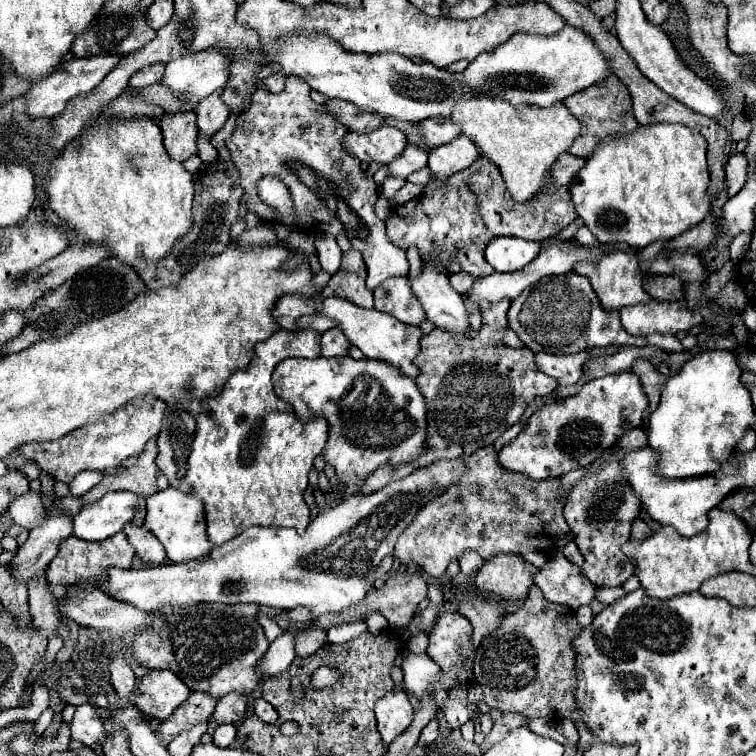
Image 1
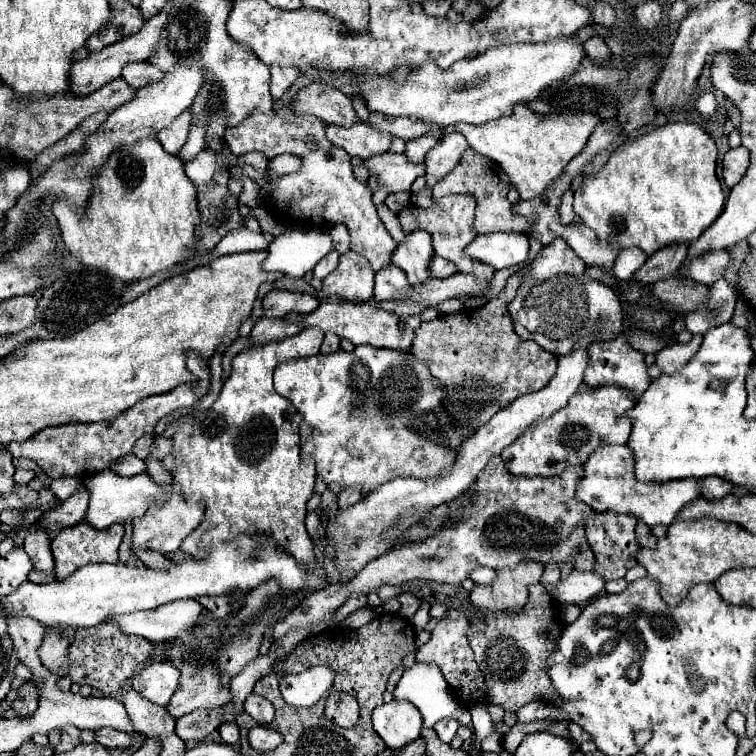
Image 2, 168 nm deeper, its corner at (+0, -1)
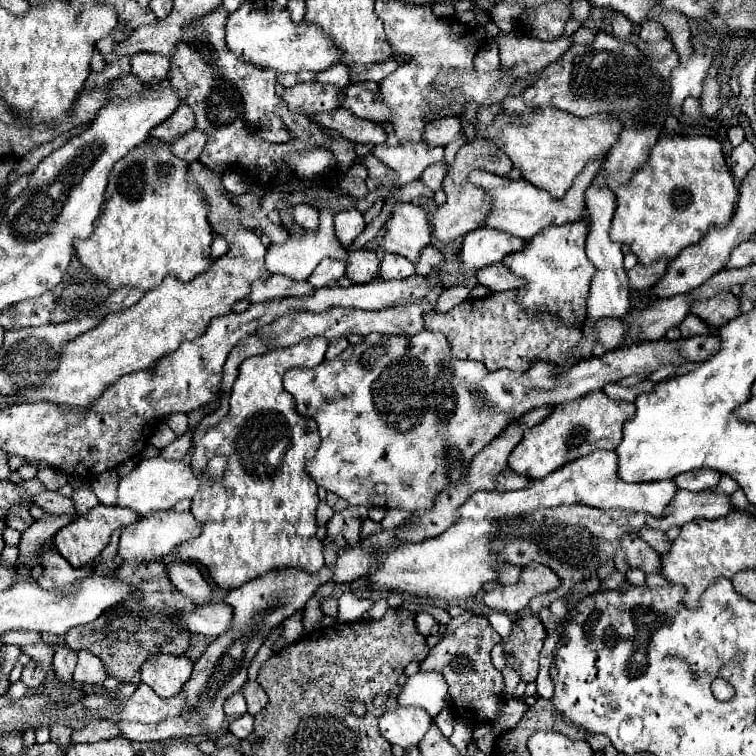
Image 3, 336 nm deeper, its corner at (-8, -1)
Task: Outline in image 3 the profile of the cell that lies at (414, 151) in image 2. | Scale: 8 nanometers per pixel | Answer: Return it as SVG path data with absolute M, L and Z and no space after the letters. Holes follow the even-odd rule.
M442 117L434 119L424 129L424 141L432 147L446 147L454 141L460 133L460 119L458 117Z

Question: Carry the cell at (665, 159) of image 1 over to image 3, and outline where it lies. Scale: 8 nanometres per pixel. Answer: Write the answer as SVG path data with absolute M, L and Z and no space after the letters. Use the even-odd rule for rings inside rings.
M662 135L652 147L648 161L630 175L628 183L608 179L606 185L616 195L610 239L626 243L642 265L662 257L674 259L680 249L698 243L706 235L708 227L726 225L732 219L734 205L738 201L738 189L722 155L722 143L706 135Z

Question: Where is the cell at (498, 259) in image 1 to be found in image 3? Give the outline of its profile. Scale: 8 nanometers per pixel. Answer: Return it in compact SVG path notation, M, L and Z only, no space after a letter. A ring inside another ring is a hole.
M490 227L476 229L464 237L462 243L462 267L464 269L482 269L486 265L502 261L510 253L522 251L526 245L524 239L512 237L504 231Z

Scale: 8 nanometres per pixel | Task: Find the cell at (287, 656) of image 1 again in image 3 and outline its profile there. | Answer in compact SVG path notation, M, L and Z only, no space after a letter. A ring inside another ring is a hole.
M242 691L238 693L232 693L226 703L224 703L224 713L228 717L242 717L246 713L246 699L242 695Z

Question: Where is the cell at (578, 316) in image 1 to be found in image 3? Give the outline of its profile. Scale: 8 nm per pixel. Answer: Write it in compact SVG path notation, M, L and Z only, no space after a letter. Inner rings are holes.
M584 221L572 225L560 225L544 229L532 241L526 243L526 249L504 257L504 265L520 279L526 279L524 287L516 289L516 301L526 311L546 311L560 321L560 325L580 329L586 319L586 299L590 293L590 279L594 267L584 253L588 227Z

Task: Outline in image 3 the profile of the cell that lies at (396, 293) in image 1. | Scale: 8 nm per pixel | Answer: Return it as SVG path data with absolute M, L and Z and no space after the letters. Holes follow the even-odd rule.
M386 253L384 259L382 259L382 265L380 265L380 277L390 281L390 279L406 279L414 275L414 265L400 257L400 255L392 255L392 253Z

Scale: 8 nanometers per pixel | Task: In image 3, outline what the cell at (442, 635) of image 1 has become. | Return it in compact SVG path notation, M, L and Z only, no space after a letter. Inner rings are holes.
M472 617L460 627L448 631L420 663L422 671L438 671L444 675L452 699L452 709L456 715L466 719L466 725L476 727L482 723L492 723L492 719L496 719L498 715L498 709L502 705L504 679L502 673L494 669L490 661L490 651L500 641L502 637L490 627L486 617Z

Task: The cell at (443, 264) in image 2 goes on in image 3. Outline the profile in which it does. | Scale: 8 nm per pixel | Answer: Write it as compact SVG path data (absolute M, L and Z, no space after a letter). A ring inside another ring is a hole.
M428 245L428 249L424 249L424 253L420 255L420 261L416 265L416 273L418 275L428 275L434 269L440 271L442 265L444 265L444 255L440 253L440 249Z

